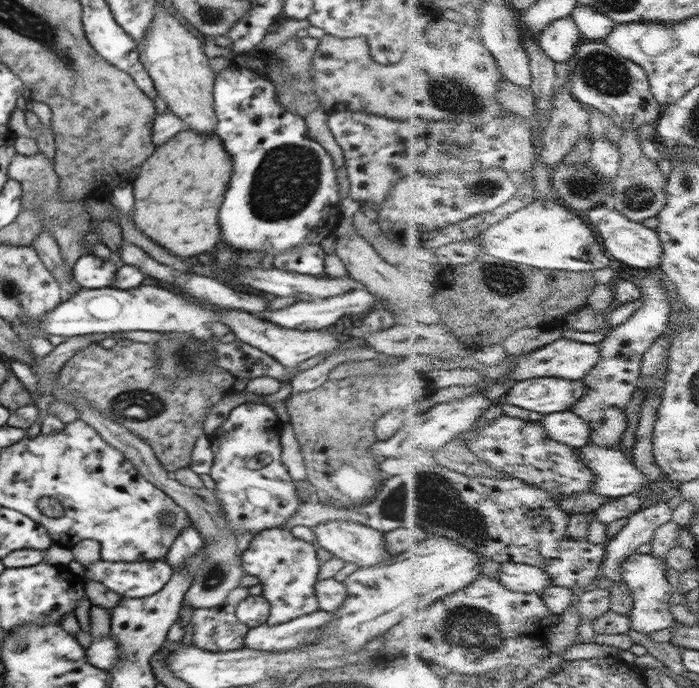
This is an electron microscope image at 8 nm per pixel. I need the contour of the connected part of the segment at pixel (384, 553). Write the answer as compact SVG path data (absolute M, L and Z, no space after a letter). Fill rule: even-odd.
M328 521L311 528L321 548L359 568L382 565L393 556L386 550L384 533L348 521Z

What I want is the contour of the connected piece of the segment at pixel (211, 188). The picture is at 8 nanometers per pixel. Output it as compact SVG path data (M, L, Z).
M189 129L186 131L180 132L180 134L176 134L176 138L172 138L170 142L166 142L166 144L162 144L162 146L158 146L156 148L156 152L142 164L142 168L140 168L140 174L138 174L138 178L134 180L134 198L138 200L136 204L134 204L134 222L136 222L136 226L146 234L146 236L150 236L154 242L158 242L160 246L164 246L166 250L170 250L173 255L178 258L185 258L192 260L196 254L202 254L202 252L208 252L208 250L212 250L214 246L216 246L216 242L220 240L220 226L218 226L218 208L220 208L220 204L222 204L222 200L224 200L224 194L226 194L226 186L228 186L228 182L230 182L230 176L232 176L232 158L230 158L230 154L222 148L222 143L219 137L216 135L206 135L202 133L197 133L195 130Z

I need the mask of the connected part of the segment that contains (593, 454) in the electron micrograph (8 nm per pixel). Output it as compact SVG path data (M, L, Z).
M592 443L579 448L581 457L597 474L592 492L614 499L646 489L647 474L637 465L635 448L617 444L603 447Z

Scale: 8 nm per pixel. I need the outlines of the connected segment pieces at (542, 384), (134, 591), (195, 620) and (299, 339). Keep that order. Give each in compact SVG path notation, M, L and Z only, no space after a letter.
M544 377L514 382L505 396L510 404L552 414L572 409L588 392L583 380Z
M165 560L139 562L107 562L102 561L90 564L85 568L90 573L91 580L104 584L108 590L128 598L146 598L156 594L172 578L173 568Z
M234 605L215 606L214 608L197 608L192 611L190 617L192 623L192 641L196 647L203 648L210 652L226 652L243 648L244 637L249 627L242 624L235 615Z
M216 307L219 310L219 321L227 324L236 338L273 356L289 372L297 372L300 362L304 362L304 360L308 360L317 354L322 354L322 352L328 352L328 350L340 345L338 338L342 336L334 335L329 327L318 330L286 329L268 320L261 319L257 313L242 309Z

